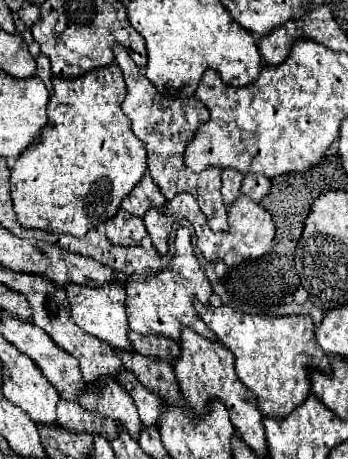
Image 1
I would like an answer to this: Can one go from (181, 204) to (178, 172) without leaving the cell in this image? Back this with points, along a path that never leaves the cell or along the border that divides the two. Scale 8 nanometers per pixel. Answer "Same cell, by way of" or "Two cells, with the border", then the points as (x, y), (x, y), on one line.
Two cells, with the border (168, 201), (181, 192), (191, 193), (199, 202), (199, 206), (207, 218), (209, 228), (216, 233), (228, 230), (226, 207)

